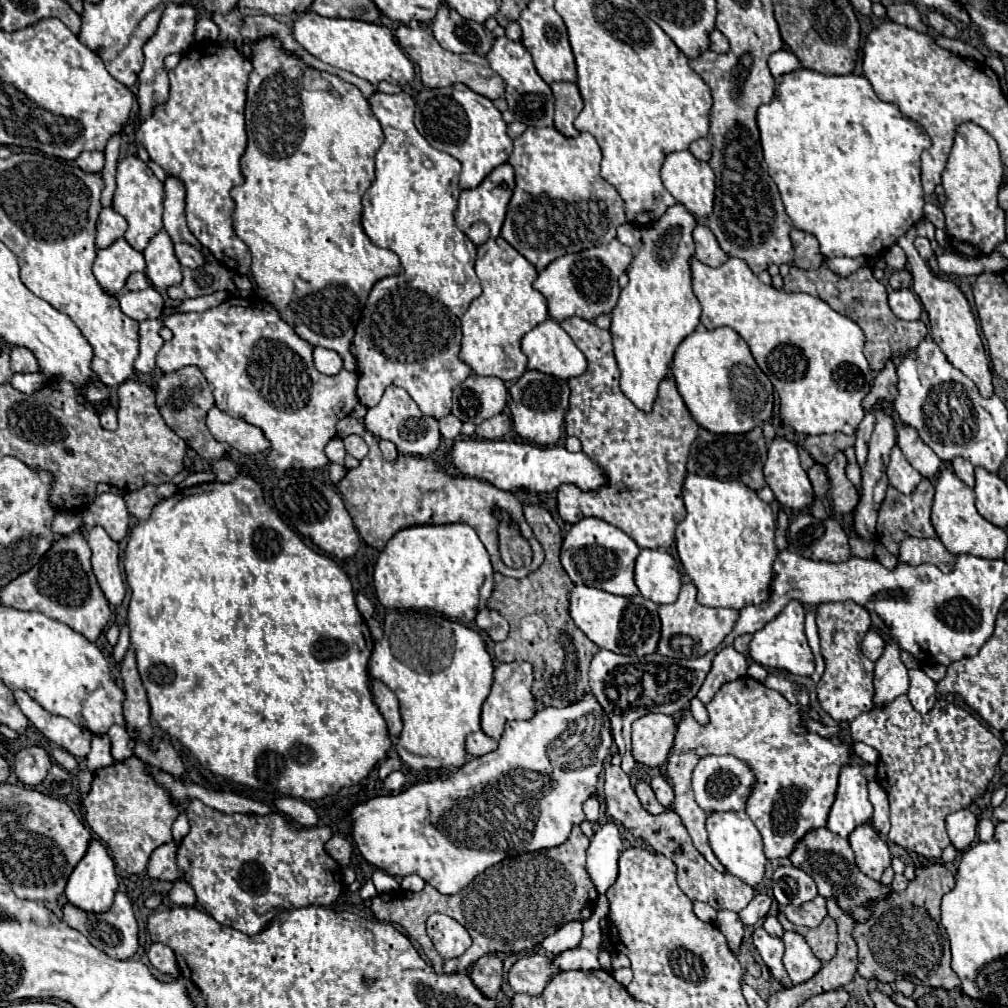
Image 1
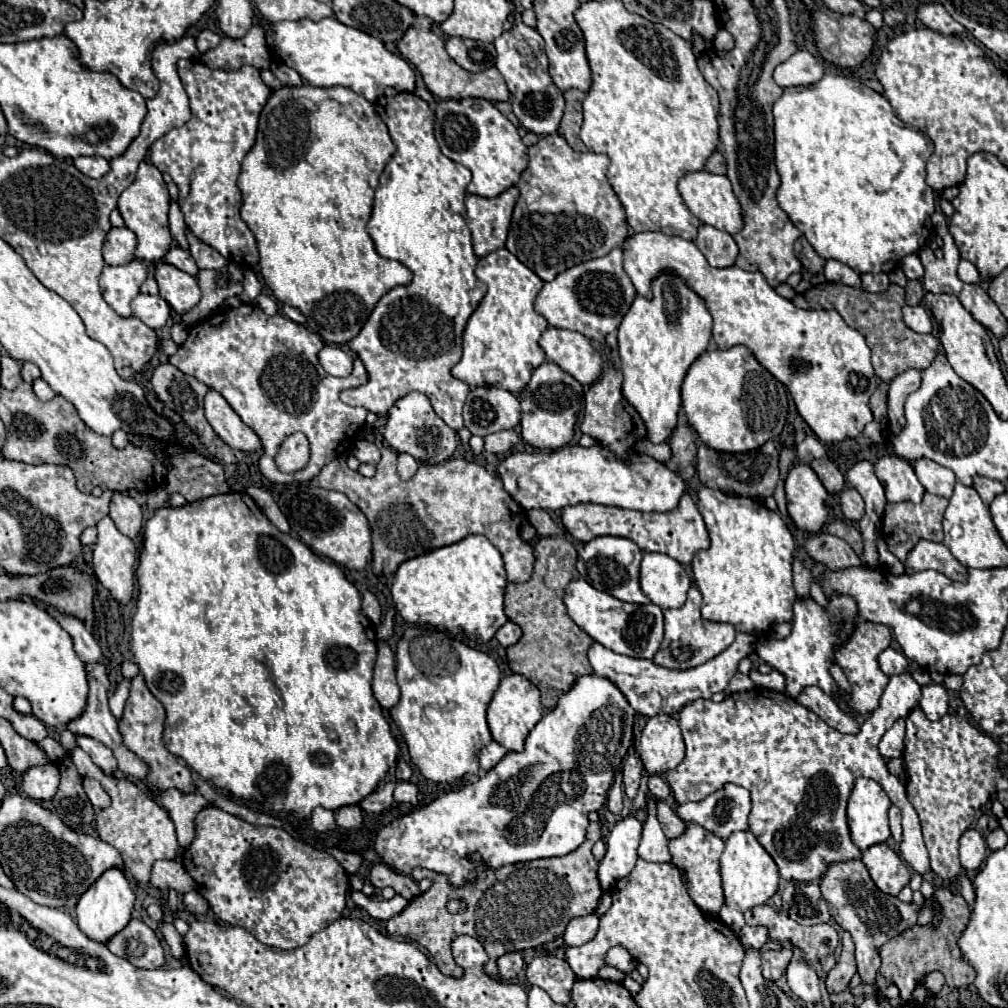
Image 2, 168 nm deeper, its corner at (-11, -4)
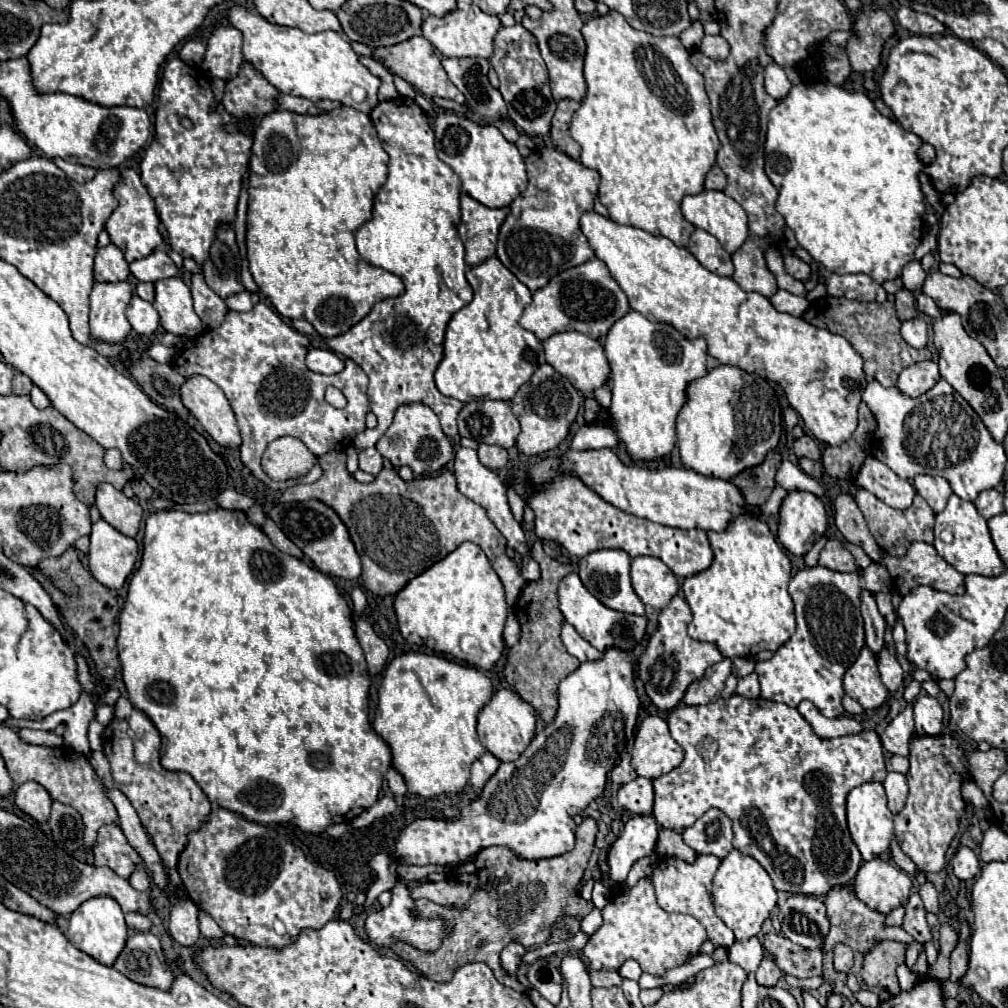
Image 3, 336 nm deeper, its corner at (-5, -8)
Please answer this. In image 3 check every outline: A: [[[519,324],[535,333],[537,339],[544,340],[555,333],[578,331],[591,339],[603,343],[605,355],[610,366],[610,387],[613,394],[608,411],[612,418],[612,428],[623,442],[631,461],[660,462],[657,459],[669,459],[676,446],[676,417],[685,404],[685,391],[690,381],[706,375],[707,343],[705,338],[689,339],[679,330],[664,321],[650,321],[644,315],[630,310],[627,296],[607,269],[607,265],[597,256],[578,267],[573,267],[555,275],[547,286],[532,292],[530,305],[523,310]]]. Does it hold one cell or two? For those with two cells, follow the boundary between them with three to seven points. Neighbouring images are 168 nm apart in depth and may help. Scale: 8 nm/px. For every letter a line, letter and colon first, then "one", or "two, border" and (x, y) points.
A: two, border (629, 309), (608, 329), (603, 342)

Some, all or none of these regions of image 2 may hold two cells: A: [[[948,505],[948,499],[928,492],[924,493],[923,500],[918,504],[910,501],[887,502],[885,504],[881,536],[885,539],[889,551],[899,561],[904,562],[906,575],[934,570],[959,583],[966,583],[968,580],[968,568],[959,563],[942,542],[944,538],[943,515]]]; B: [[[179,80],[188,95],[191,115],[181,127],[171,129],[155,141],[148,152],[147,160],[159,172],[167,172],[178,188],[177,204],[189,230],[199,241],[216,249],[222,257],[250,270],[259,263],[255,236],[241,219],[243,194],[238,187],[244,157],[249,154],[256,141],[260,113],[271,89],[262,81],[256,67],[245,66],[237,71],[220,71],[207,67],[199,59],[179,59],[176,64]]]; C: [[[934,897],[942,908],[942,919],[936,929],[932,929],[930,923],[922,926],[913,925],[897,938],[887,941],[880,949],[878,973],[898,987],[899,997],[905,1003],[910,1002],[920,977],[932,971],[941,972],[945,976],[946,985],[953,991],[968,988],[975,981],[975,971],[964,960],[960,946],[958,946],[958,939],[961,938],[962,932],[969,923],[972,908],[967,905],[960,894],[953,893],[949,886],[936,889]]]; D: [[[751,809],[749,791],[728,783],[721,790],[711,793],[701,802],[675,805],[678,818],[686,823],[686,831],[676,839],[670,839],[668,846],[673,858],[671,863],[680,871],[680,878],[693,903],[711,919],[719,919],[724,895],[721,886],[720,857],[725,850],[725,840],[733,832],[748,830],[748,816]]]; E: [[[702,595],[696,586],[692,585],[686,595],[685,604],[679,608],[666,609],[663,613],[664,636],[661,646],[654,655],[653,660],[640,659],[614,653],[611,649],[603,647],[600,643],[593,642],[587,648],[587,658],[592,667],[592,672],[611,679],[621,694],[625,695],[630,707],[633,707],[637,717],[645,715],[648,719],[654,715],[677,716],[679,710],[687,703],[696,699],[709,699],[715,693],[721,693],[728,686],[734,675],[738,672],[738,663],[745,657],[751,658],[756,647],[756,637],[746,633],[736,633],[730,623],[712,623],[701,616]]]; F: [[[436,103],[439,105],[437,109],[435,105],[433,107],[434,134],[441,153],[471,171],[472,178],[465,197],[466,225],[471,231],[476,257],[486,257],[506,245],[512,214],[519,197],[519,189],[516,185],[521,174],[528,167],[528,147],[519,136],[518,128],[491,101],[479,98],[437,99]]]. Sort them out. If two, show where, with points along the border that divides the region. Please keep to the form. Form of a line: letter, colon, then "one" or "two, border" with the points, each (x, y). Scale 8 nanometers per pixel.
A: two, border (941, 542), (921, 538), (908, 551), (904, 562)
B: one
C: one
D: two, border (686, 824), (694, 822), (711, 831), (723, 842)
E: two, border (736, 633), (727, 648), (696, 666), (674, 669), (652, 662)
F: two, border (515, 186), (510, 186), (498, 195), (491, 197), (468, 193)

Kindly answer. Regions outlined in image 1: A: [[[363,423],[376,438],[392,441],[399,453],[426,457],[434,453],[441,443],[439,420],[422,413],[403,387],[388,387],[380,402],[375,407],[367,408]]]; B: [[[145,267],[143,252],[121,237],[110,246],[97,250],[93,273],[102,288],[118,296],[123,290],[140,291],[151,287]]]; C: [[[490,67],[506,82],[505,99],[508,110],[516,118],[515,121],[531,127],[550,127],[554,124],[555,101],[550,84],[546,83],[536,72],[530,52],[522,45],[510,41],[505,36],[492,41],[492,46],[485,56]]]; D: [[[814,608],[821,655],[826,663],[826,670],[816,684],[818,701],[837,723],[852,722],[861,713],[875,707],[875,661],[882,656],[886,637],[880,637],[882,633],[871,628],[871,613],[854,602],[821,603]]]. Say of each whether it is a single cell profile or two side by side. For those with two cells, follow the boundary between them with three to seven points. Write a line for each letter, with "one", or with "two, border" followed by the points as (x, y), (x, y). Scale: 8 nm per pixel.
A: one
B: two, border (144, 272), (137, 271), (132, 273), (124, 283), (125, 289)
C: one
D: two, border (870, 627), (863, 635), (860, 649), (874, 662)

